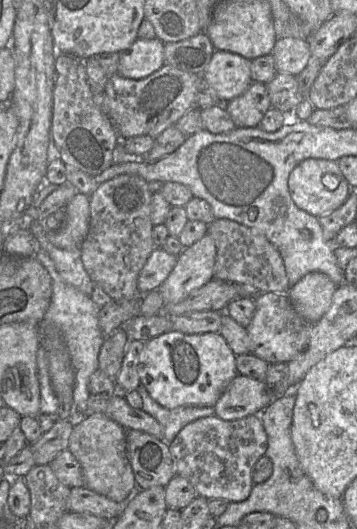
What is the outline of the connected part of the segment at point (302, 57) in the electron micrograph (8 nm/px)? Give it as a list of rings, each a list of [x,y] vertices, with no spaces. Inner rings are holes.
[[[295,38],[277,39],[270,55],[278,74],[299,75],[312,58],[307,40]]]

